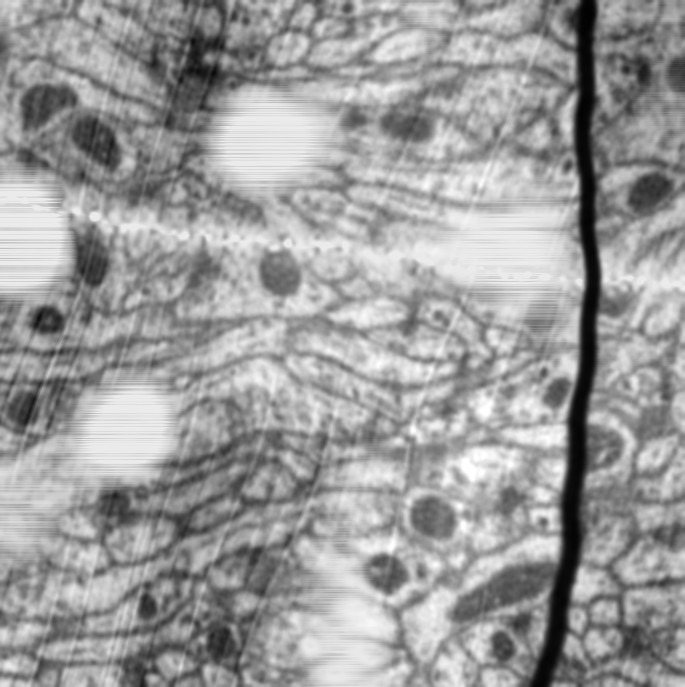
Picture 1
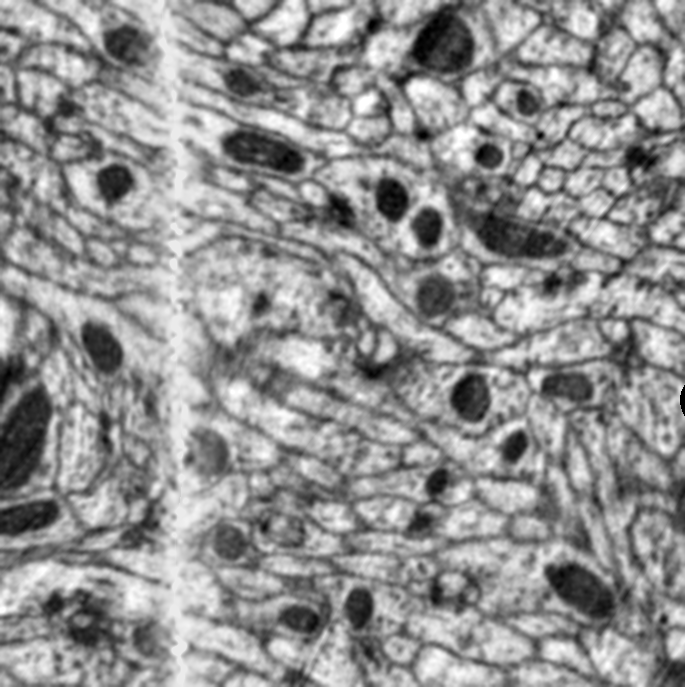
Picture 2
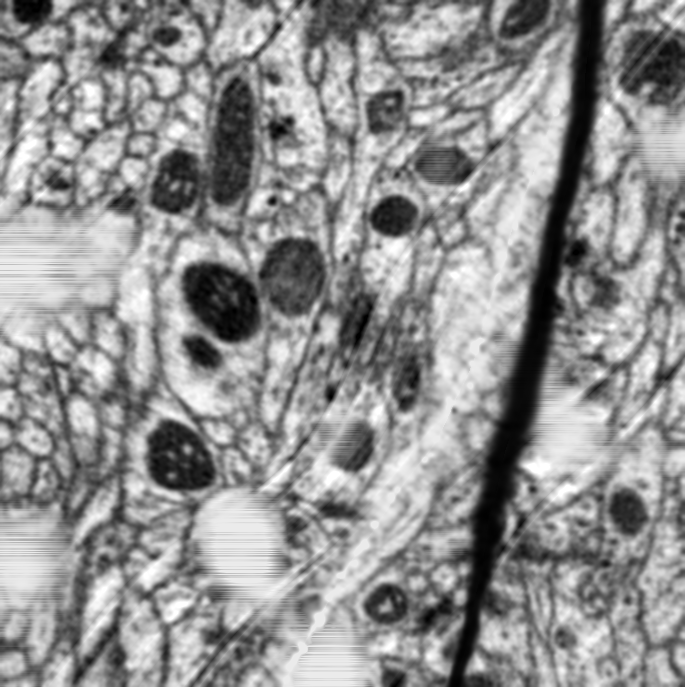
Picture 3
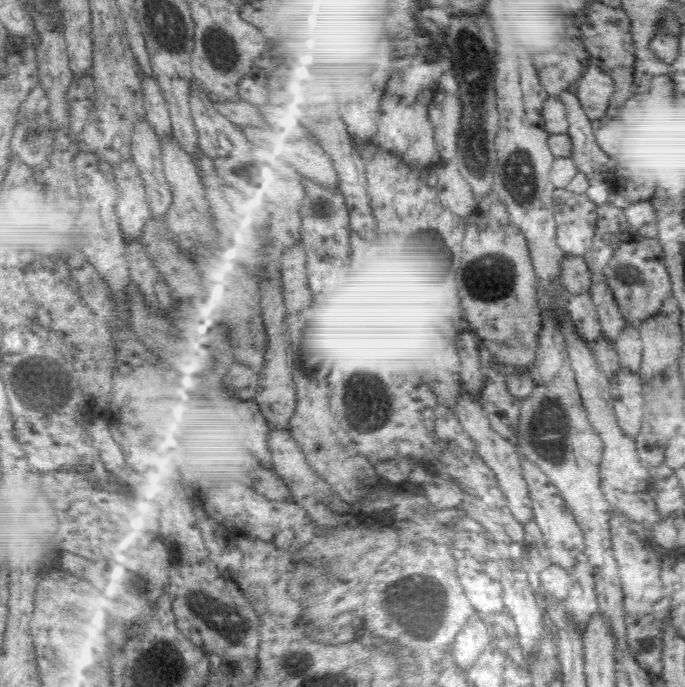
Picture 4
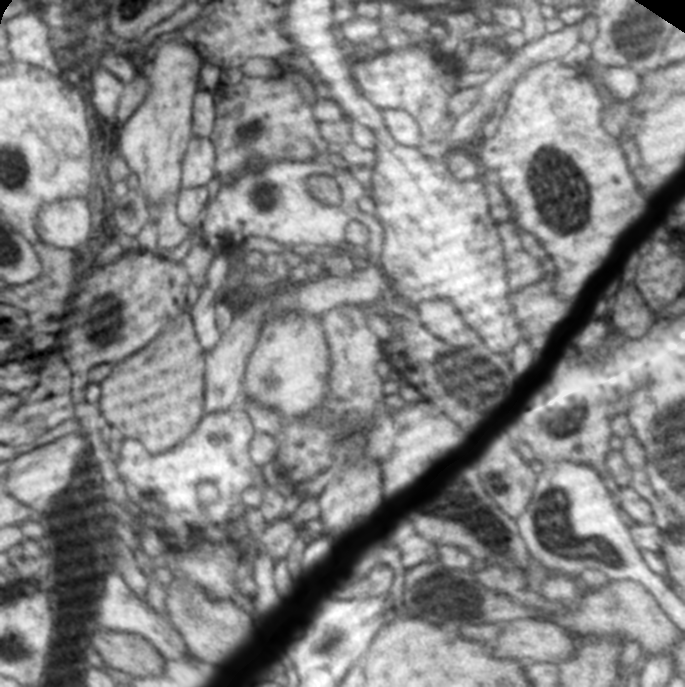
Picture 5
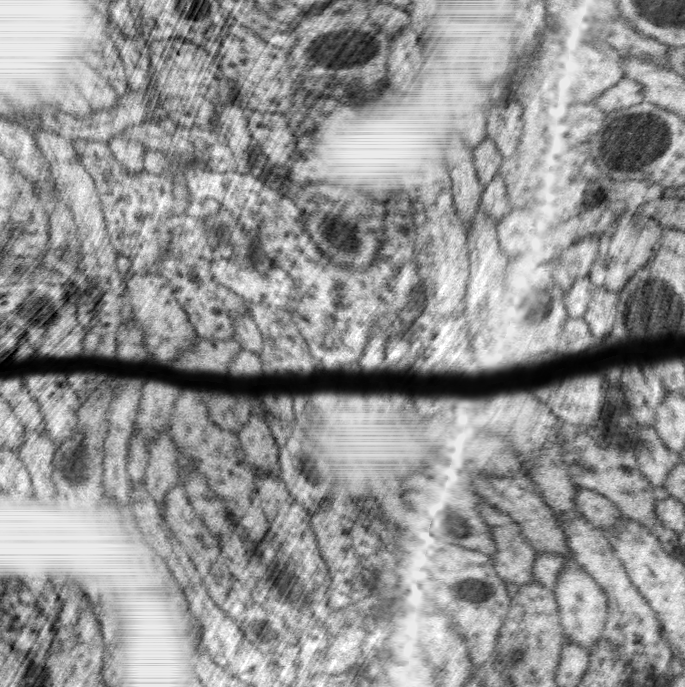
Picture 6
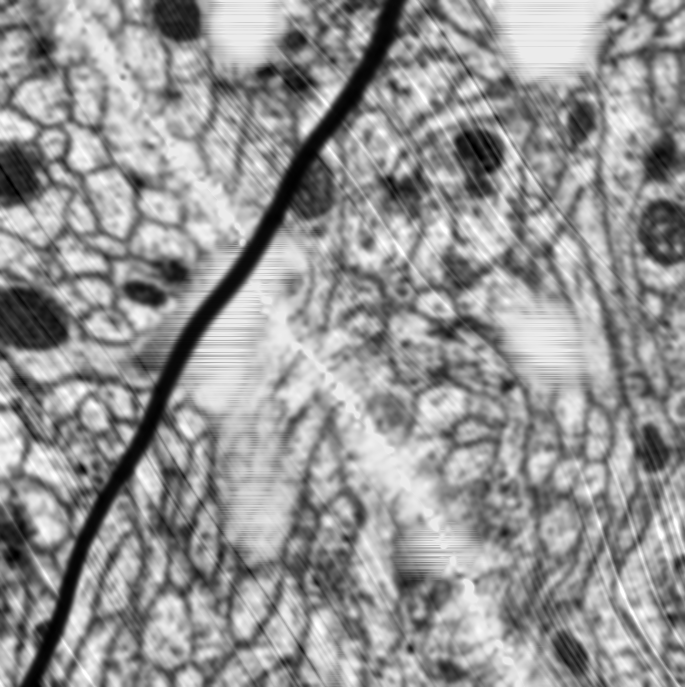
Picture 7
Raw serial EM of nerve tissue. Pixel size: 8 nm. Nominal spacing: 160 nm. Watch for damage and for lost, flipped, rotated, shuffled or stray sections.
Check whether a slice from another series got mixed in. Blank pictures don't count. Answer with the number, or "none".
5

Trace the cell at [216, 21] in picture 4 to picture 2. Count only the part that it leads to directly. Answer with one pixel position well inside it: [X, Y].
[656, 403]

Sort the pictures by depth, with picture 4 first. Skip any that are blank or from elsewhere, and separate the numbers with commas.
4, 3, 2, 1, 7, 6

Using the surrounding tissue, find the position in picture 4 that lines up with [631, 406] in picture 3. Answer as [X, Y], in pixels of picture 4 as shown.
[17, 400]

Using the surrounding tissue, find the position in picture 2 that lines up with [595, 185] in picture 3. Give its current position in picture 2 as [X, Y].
[454, 667]

